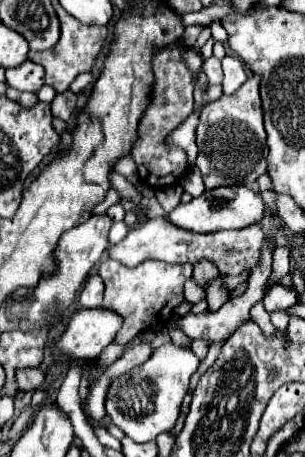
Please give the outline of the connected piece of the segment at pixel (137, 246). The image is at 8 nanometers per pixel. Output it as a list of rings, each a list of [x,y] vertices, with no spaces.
[[[165,217],[149,219],[143,227],[135,227],[129,235],[119,243],[109,247],[109,257],[127,265],[135,267],[147,259],[159,259],[165,263],[191,263],[197,261],[211,261],[217,265],[221,275],[241,275],[243,271],[253,271],[261,259],[261,247],[265,243],[265,231],[261,225],[251,225],[239,231],[215,231],[215,233],[193,233],[181,227],[175,227]]]

